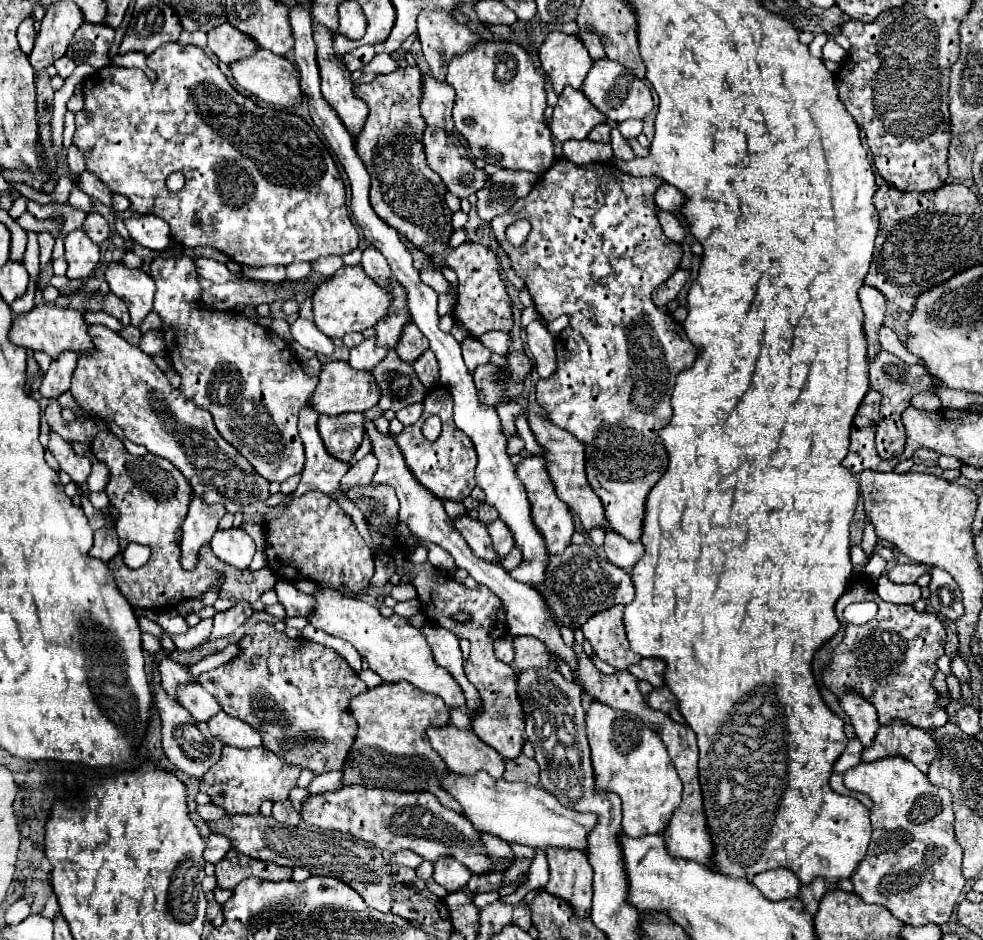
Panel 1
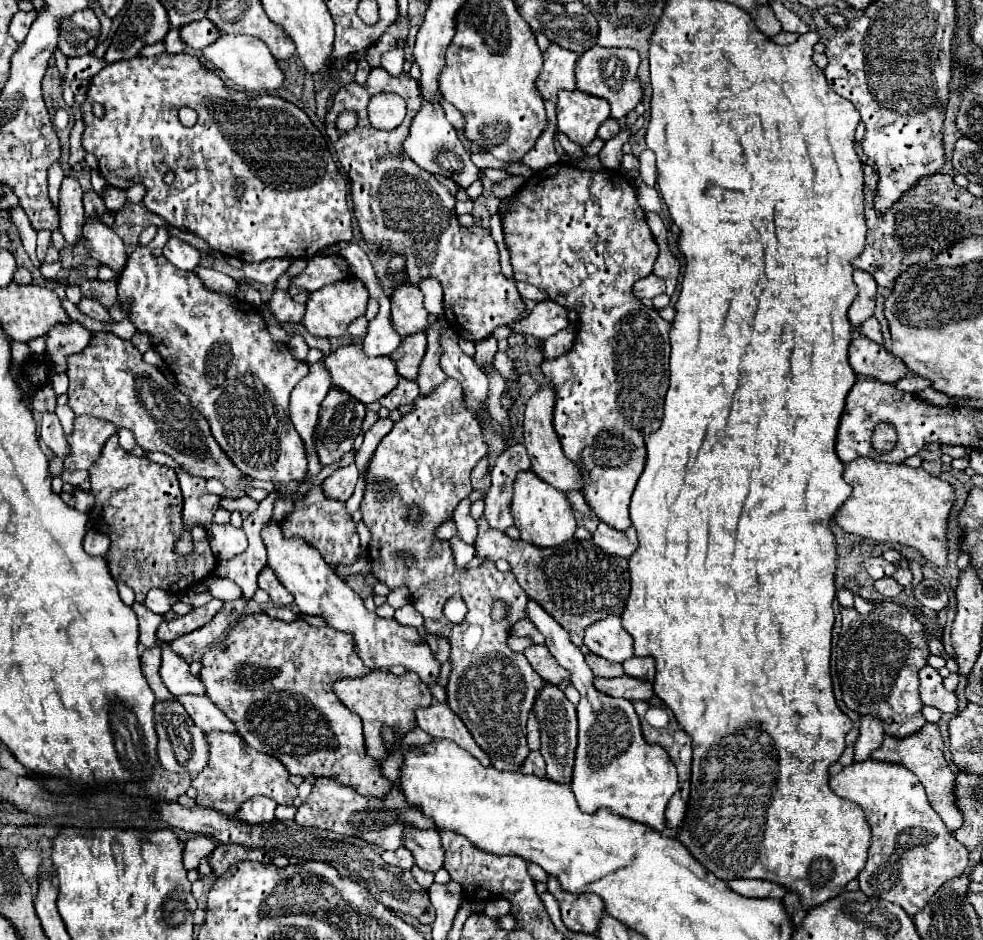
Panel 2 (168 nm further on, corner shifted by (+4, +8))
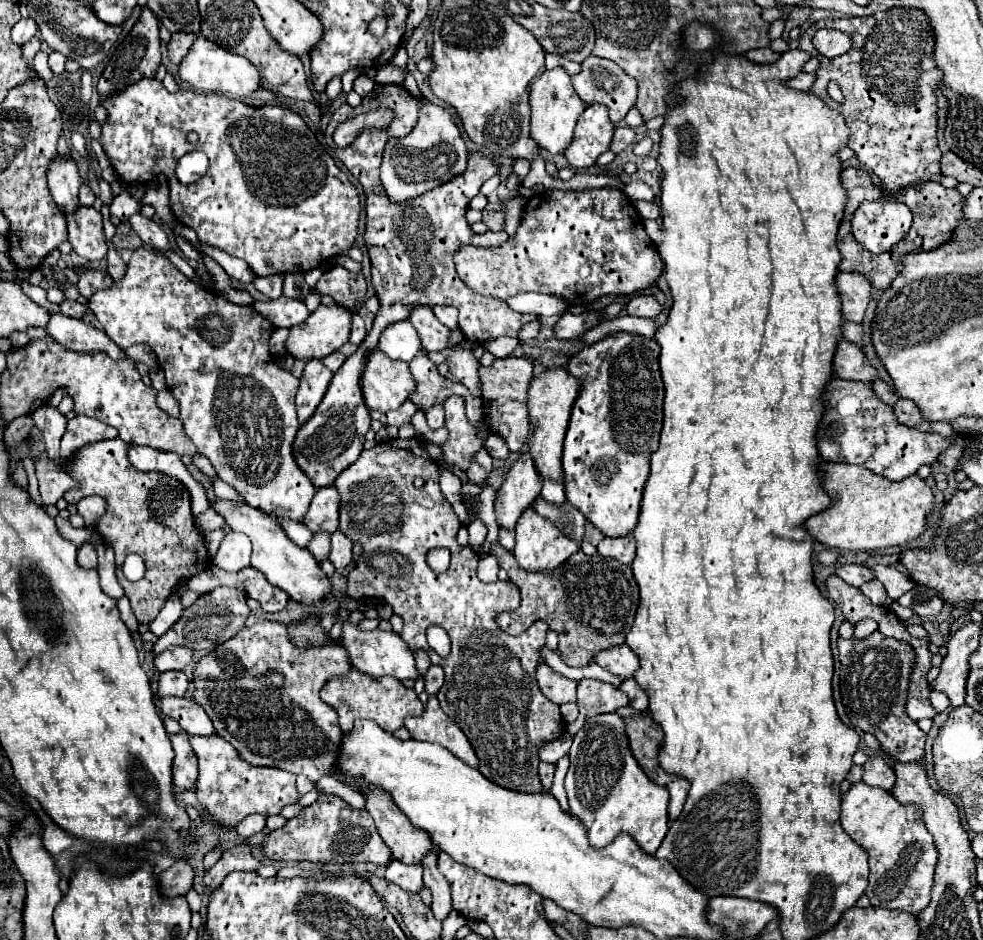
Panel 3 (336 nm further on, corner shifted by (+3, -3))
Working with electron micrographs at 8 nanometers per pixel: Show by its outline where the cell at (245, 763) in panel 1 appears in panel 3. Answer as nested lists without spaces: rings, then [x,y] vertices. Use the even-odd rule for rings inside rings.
[[[215,733],[207,737],[191,737],[189,741],[199,759],[199,779],[195,793],[217,823],[235,827],[247,815],[279,815],[285,805],[297,803],[299,793],[295,789],[295,775],[277,767],[253,767],[245,763],[235,747]]]

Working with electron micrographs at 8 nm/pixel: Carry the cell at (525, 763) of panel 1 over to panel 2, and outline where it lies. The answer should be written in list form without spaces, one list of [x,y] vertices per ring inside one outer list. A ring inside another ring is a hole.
[[[530,752],[526,756],[526,760],[522,762],[522,766],[518,768],[518,772],[522,772],[522,774],[534,774],[534,776],[544,776],[546,774],[544,758],[538,752]]]

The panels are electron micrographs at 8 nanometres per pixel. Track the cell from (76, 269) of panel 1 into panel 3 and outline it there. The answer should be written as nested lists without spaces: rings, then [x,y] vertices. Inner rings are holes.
[[[55,155],[49,165],[49,191],[63,213],[73,213],[79,205],[77,193],[81,187],[81,175],[73,157]]]

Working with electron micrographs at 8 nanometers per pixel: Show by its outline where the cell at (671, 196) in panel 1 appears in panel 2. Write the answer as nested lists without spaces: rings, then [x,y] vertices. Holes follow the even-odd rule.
[[[644,150],[640,154],[640,178],[646,186],[656,186],[656,178],[658,178],[658,170],[656,170],[656,158],[652,154],[652,150]]]

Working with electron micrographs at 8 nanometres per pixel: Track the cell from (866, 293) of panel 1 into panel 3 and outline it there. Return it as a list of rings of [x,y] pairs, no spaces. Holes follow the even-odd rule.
[[[837,273],[835,285],[837,285],[839,297],[841,297],[843,319],[861,323],[865,309],[869,305],[871,283],[861,273]]]

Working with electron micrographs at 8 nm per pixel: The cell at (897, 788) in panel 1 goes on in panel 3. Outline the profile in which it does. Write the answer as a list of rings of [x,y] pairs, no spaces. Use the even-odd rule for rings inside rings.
[[[861,781],[843,795],[841,825],[869,855],[871,873],[865,895],[873,907],[901,909],[917,915],[929,905],[939,853],[917,805],[901,805],[885,789],[869,787]]]

